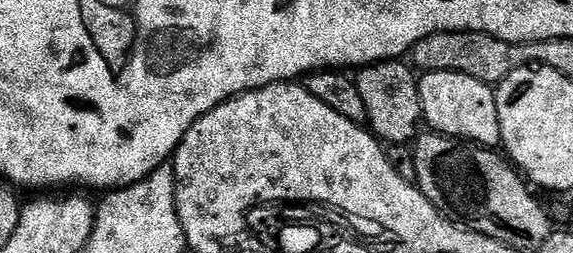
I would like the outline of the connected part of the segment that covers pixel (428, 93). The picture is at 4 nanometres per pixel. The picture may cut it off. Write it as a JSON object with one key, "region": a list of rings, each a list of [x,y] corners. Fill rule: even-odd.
{"region":[[[428,71],[418,76],[419,100],[423,119],[432,132],[450,135],[483,149],[495,149],[501,143],[501,125],[497,121],[495,93],[490,83],[456,71]]]}

